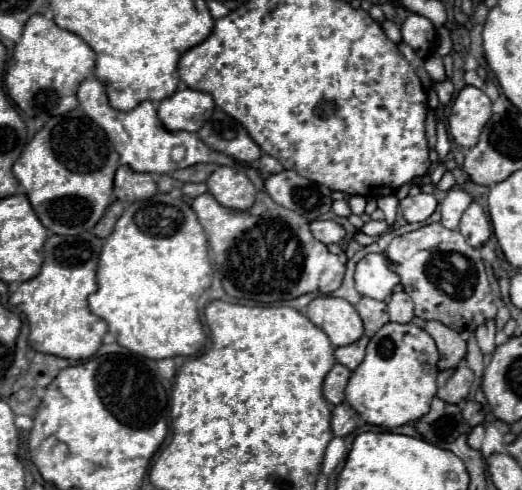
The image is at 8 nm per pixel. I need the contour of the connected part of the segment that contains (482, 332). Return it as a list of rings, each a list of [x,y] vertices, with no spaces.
[[[489,320],[485,324],[481,324],[477,330],[475,330],[475,338],[477,338],[477,344],[483,352],[485,358],[489,358],[495,350],[495,322]]]

